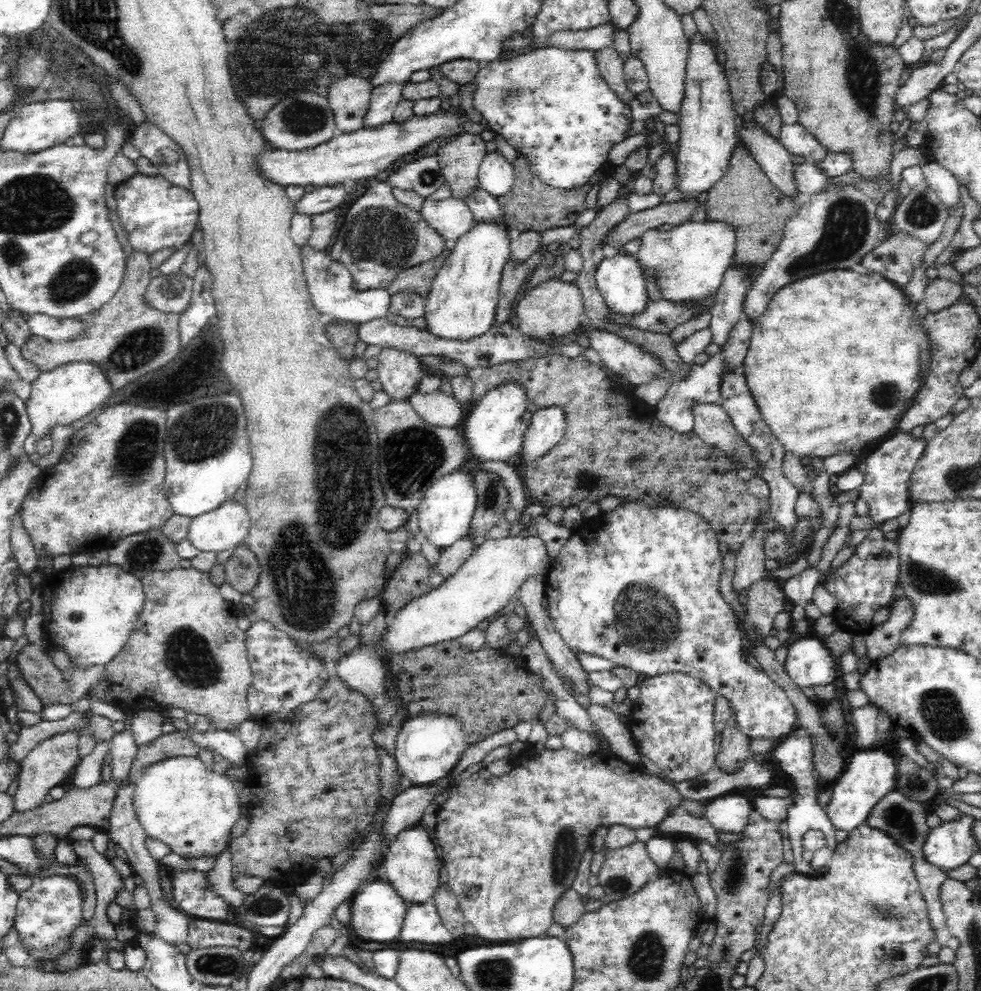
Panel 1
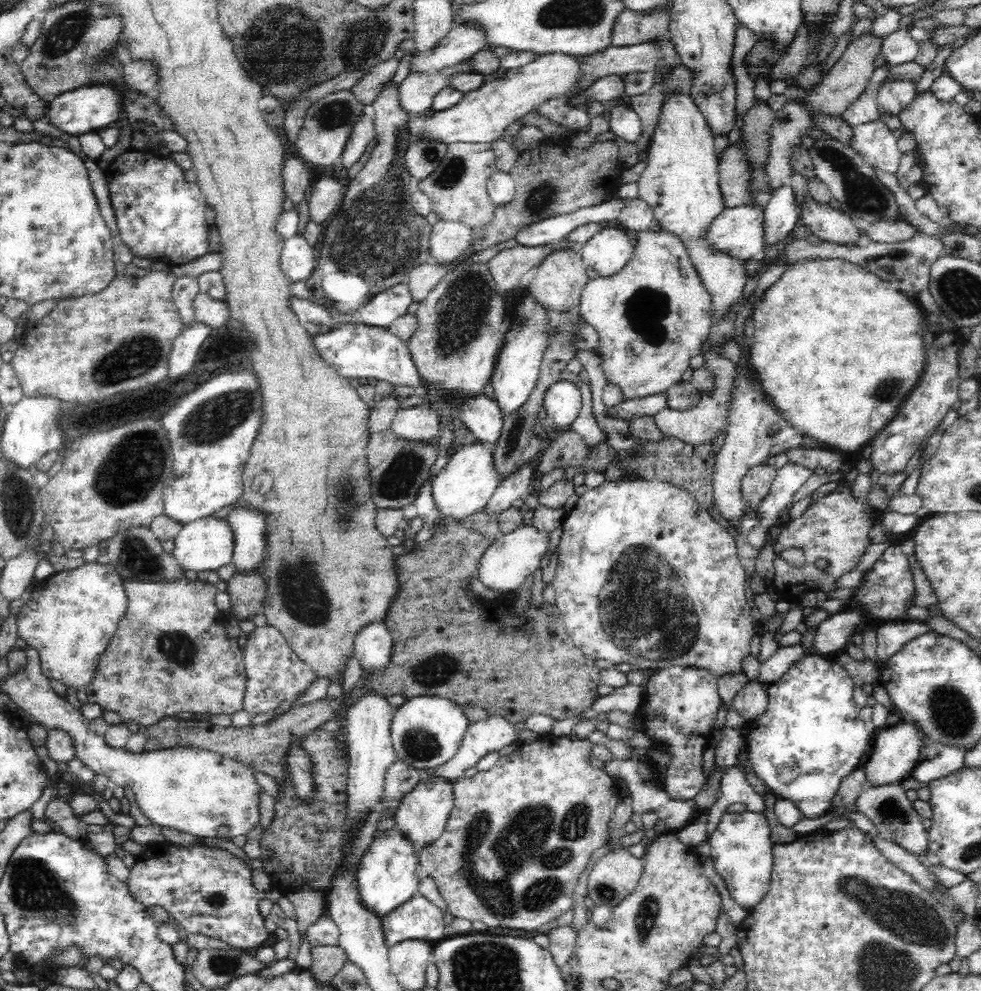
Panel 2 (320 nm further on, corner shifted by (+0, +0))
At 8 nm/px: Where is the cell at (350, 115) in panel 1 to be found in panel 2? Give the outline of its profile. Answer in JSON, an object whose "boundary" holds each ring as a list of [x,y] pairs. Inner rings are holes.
{"boundary":[[[369,111],[356,122],[348,137],[339,161],[342,168],[346,170],[352,168],[362,158],[372,140],[374,140],[374,123],[372,123],[372,114]]]}

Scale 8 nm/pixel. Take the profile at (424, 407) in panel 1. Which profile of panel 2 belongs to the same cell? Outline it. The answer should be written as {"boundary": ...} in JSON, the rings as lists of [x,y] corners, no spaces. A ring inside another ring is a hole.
{"boundary":[[[428,405],[413,406],[398,411],[392,419],[391,428],[396,439],[405,442],[426,442],[438,435],[438,413]]]}

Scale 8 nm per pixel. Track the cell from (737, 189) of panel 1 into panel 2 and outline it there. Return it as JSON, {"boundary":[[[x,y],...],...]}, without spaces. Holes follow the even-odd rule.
{"boundary":[[[754,104],[754,108],[744,116],[742,140],[748,146],[749,168],[752,169],[752,190],[760,194],[766,190],[766,162],[768,158],[768,142],[771,138],[771,126],[775,114],[768,104]]]}

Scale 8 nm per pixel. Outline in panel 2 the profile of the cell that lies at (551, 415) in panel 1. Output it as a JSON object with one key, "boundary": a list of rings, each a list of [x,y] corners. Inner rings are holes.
{"boundary":[[[567,376],[548,387],[543,403],[547,412],[546,423],[555,425],[558,429],[568,429],[580,412],[583,397],[579,382]]]}

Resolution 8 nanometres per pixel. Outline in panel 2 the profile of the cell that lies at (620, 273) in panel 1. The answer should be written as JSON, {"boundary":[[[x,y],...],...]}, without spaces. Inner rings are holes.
{"boundary":[[[605,224],[579,250],[588,267],[594,268],[601,277],[611,277],[630,260],[633,248],[627,230],[621,224]]]}

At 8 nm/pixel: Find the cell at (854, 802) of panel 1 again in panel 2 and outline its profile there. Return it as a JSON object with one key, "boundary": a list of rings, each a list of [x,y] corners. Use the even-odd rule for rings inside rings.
{"boundary":[[[901,720],[874,733],[874,746],[870,746],[868,766],[864,766],[863,769],[866,772],[868,784],[870,786],[892,785],[900,783],[900,780],[908,779],[914,767],[923,759],[921,750],[925,739],[925,734],[921,732],[917,724],[907,720]]]}

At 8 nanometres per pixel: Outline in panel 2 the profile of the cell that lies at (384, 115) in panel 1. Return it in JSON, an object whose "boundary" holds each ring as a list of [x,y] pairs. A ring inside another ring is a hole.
{"boundary":[[[461,25],[450,32],[432,49],[415,55],[411,72],[436,72],[446,66],[472,58],[479,50],[488,48],[485,34],[479,28]]]}

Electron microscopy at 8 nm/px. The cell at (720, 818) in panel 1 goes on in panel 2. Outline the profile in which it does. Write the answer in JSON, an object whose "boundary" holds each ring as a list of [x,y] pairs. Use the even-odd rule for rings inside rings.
{"boundary":[[[762,812],[724,813],[714,832],[708,837],[709,860],[722,877],[732,899],[747,913],[768,894],[773,869],[773,846],[770,823]]]}

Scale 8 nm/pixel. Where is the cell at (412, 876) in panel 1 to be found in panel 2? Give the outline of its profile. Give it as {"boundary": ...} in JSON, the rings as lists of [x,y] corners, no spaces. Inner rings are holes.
{"boundary":[[[423,774],[420,782],[400,799],[395,810],[395,827],[409,838],[417,850],[431,845],[442,834],[453,807],[453,784],[454,782],[443,776]]]}

